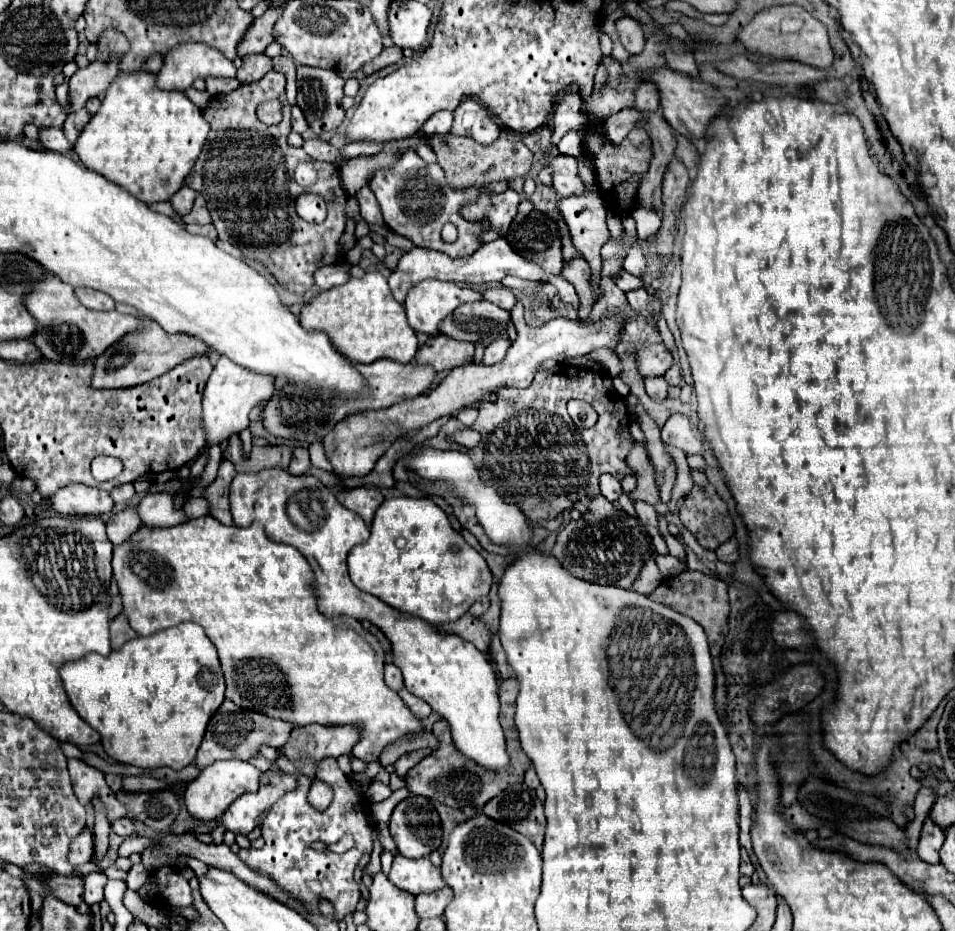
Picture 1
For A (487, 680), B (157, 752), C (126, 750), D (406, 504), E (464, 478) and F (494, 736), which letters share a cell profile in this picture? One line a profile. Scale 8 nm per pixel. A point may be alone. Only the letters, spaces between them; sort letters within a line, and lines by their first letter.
A F
B C
D
E

